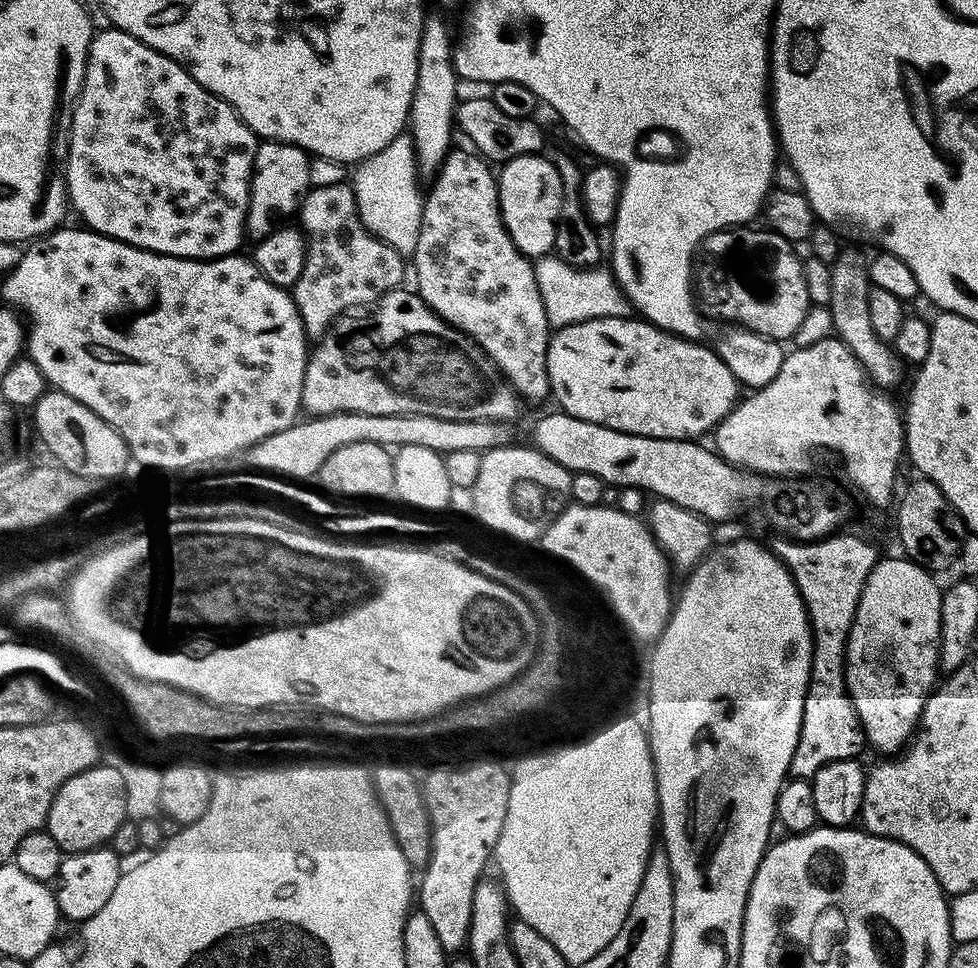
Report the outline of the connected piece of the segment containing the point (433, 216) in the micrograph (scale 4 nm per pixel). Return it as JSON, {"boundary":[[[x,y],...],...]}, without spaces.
{"boundary":[[[449,151],[444,157],[444,162],[440,166],[439,172],[436,173],[431,181],[432,189],[427,189],[424,196],[424,213],[422,214],[422,226],[418,234],[418,246],[412,251],[410,264],[416,267],[416,284],[415,291],[419,292],[420,297],[436,311],[447,324],[457,328],[458,331],[464,332],[471,338],[481,350],[486,353],[496,364],[496,368],[503,374],[505,380],[511,384],[516,395],[528,400],[549,399],[550,389],[548,387],[548,342],[550,339],[550,325],[546,318],[546,308],[542,306],[542,294],[538,290],[536,281],[536,269],[533,261],[521,254],[518,246],[510,238],[510,234],[504,225],[504,219],[500,213],[500,189],[498,187],[498,176],[495,171],[491,172],[489,161],[475,151],[468,152]]]}

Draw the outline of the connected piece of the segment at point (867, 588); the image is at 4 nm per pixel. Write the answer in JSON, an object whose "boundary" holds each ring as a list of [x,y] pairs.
{"boundary":[[[907,558],[899,559],[877,559],[870,570],[850,626],[844,663],[846,686],[860,724],[864,727],[865,741],[884,752],[880,754],[899,753],[911,741],[920,723],[922,710],[938,684],[942,588],[936,585],[937,577],[927,568]]]}

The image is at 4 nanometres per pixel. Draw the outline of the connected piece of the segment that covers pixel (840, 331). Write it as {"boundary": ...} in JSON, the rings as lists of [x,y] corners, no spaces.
{"boundary":[[[841,247],[829,270],[830,300],[827,305],[832,315],[835,335],[855,354],[867,372],[869,380],[888,390],[891,389],[891,384],[896,384],[900,380],[902,361],[890,347],[889,341],[878,338],[878,334],[874,334],[874,326],[870,326],[868,262],[869,257],[863,256],[858,249]]]}

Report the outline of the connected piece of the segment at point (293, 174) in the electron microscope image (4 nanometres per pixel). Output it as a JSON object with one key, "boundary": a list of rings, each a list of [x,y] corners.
{"boundary":[[[277,140],[257,143],[254,154],[254,166],[250,178],[250,198],[248,199],[248,217],[244,220],[244,230],[249,241],[259,242],[278,227],[283,216],[299,209],[304,195],[310,187],[309,153],[297,144],[283,144]]]}

